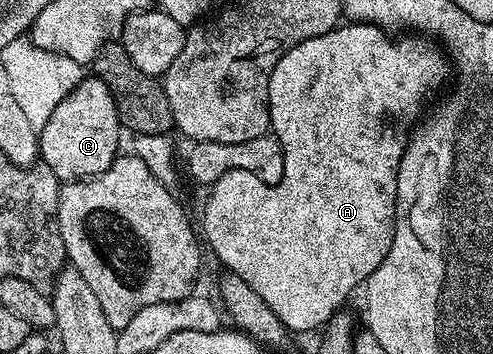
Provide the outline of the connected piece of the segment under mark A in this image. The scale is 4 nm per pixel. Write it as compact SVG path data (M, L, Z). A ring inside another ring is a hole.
M349 21L349 22L346 22L346 23L345 23L345 24L344 24L344 25L338 25L338 26L336 26L336 27L334 27L334 28L333 28L333 30L331 30L331 31L328 31L328 32L327 32L327 33L323 33L323 34L322 34L322 35L320 35L320 36L319 36L319 37L311 37L311 38L310 38L310 39L308 39L308 40L307 40L307 41L303 41L303 42L302 42L302 43L296 43L296 45L294 45L294 47L293 47L293 48L292 48L292 49L290 49L290 50L289 50L289 51L288 51L288 53L287 53L287 54L285 54L285 55L284 55L284 56L283 56L283 58L282 58L282 59L280 59L280 61L278 61L278 63L277 63L277 64L276 64L276 65L275 65L275 69L274 69L274 70L273 70L273 72L272 72L272 73L271 73L271 77L270 77L270 78L269 78L269 125L270 125L270 128L271 128L271 131L272 131L272 134L274 134L274 135L276 135L276 137L277 137L277 139L278 139L278 140L279 140L279 141L280 141L280 143L281 143L281 148L282 148L282 149L283 149L283 157L284 157L284 158L285 158L285 168L284 168L284 169L283 169L283 173L282 173L282 174L281 174L281 177L280 177L280 179L278 179L278 180L276 180L276 182L274 182L274 183L272 183L272 182L269 182L269 181L266 181L266 180L264 180L264 179L262 179L262 178L261 178L261 176L259 176L259 175L256 175L256 174L255 174L255 173L251 173L251 172L250 172L250 171L232 171L232 172L231 172L231 173L223 173L223 177L219 177L219 181L215 181L215 182L214 182L214 183L213 183L213 184L211 184L211 186L210 186L210 187L209 187L209 188L208 188L208 191L209 191L209 200L207 200L207 201L206 201L206 203L205 203L205 216L203 216L203 217L202 217L202 219L201 219L201 227L202 227L202 228L201 228L201 227L200 227L200 230L201 230L201 231L202 231L202 232L203 232L203 239L204 239L204 242L205 242L205 243L206 243L206 244L207 244L207 247L208 247L208 243L207 243L207 242L209 242L209 247L210 247L210 249L211 249L211 250L213 250L213 251L214 251L214 253L215 253L215 254L217 254L217 259L218 259L218 261L219 261L219 262L221 262L221 263L222 263L222 265L223 265L223 266L225 266L225 268L224 268L224 270L225 270L225 271L226 271L226 272L229 272L229 273L232 273L232 274L234 274L234 275L238 275L238 276L239 276L239 277L243 277L243 281L247 281L247 285L251 285L251 289L255 289L255 293L259 293L259 297L263 297L263 301L267 301L267 305L268 305L268 306L269 306L269 308L270 308L270 309L271 309L271 313L275 313L275 317L279 317L279 321L283 321L283 325L284 325L284 326L285 326L285 327L288 327L288 328L289 328L289 330L290 330L290 332L293 332L293 333L297 333L297 331L313 331L313 330L315 330L315 329L316 329L316 327L317 327L317 330L318 330L318 329L321 329L321 328L324 328L324 326L325 326L325 324L326 324L326 323L328 323L328 322L329 322L329 319L330 319L330 317L332 317L332 315L334 315L334 313L335 313L335 312L336 312L336 311L339 311L339 310L342 310L342 308L344 308L344 307L345 307L345 306L346 306L346 304L345 304L345 302L347 302L347 301L348 301L348 299L349 299L349 294L351 294L351 293L352 293L352 291L353 291L353 290L355 290L355 289L356 289L356 287L357 287L357 290L358 290L358 288L360 288L360 287L361 287L361 286L362 286L362 285L363 285L363 284L365 284L365 283L366 283L366 281L367 281L367 280L369 280L369 278L370 278L370 277L371 277L371 273L375 273L375 269L379 269L379 265L383 265L383 257L387 257L387 253L388 253L388 252L389 252L389 250L390 250L390 249L391 249L391 241L392 241L392 240L393 240L393 230L394 230L394 229L395 229L395 221L396 221L396 220L397 220L397 170L398 170L398 169L399 169L399 165L400 165L400 164L401 164L401 158L402 158L402 157L403 157L403 153L404 153L404 152L405 152L405 146L407 146L407 144L408 144L408 143L409 143L409 137L410 137L410 135L412 135L412 134L413 134L413 132L414 132L414 130L415 130L415 128L416 128L416 127L417 127L417 126L418 126L418 123L419 123L419 120L420 120L420 119L421 119L421 118L422 118L422 115L423 115L423 112L421 112L421 110L423 110L423 109L424 109L424 107L425 107L425 98L427 98L427 97L428 97L428 95L433 95L433 94L435 94L435 93L436 93L436 91L437 91L437 90L439 90L439 89L440 89L440 87L441 87L441 86L443 86L443 85L444 85L444 83L445 83L445 78L447 78L447 77L448 77L448 75L449 75L449 71L450 71L450 72L451 72L451 63L450 63L450 60L449 60L449 59L448 59L448 58L447 58L447 55L446 55L446 52L445 52L445 51L444 51L444 50L442 50L442 48L441 48L441 47L440 47L440 46L438 46L438 44L437 44L437 43L436 43L436 42L433 42L433 41L430 41L430 40L429 40L429 39L428 39L428 38L425 38L425 37L422 37L422 36L421 36L421 35L420 35L420 34L417 34L417 33L401 33L401 34L398 34L398 35L401 35L401 36L399 36L399 37L398 37L398 39L392 39L392 37L391 37L391 36L389 36L389 35L392 35L392 34L390 34L390 32L389 32L389 31L388 31L388 30L386 30L386 28L384 28L384 27L377 27L377 26L376 26L376 25L375 25L375 24L374 24L374 23L355 23L355 22L352 22L352 21Z

